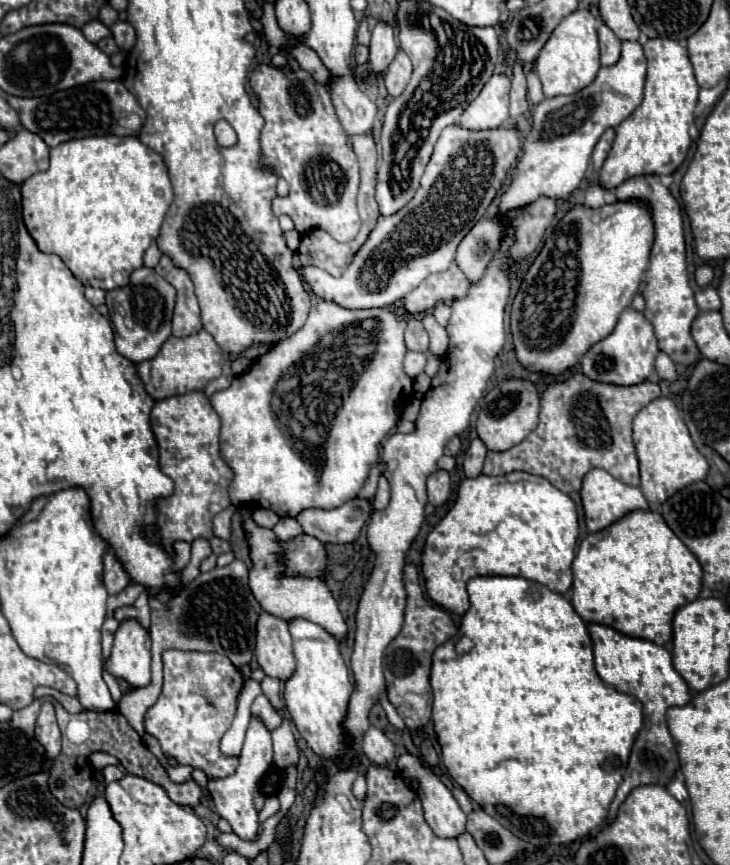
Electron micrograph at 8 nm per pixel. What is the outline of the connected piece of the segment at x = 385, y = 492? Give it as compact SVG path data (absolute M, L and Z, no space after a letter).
M380 476L380 482L378 482L378 492L374 496L374 510L382 510L388 506L388 500L390 500L390 486L388 486L388 480L384 476Z

